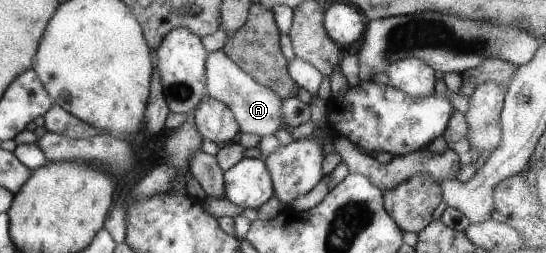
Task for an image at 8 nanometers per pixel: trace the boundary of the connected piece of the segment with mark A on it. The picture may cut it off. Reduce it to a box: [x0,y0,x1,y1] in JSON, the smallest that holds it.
[205,49,286,138]

